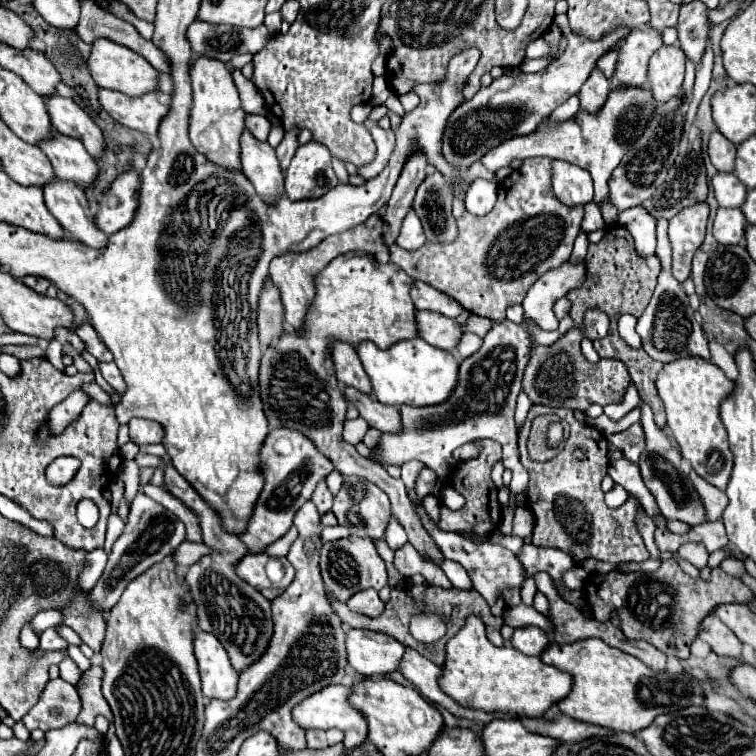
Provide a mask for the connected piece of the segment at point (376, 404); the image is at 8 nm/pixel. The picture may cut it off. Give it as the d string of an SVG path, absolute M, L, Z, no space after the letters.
M346 387L344 395L358 407L360 417L366 419L370 427L378 429L380 433L400 433L402 431L402 417L396 407L380 405L380 401L376 401L374 397L364 395L352 387Z

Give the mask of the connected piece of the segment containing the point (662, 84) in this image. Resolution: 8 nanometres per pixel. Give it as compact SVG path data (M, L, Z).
M664 45L652 57L648 65L648 85L656 101L670 101L682 89L686 55L680 47Z

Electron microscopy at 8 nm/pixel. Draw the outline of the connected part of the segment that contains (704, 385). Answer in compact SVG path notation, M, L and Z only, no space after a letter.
M684 357L664 365L656 381L656 387L660 399L664 401L668 429L676 437L682 457L690 461L692 469L702 479L724 491L732 475L734 457L728 447L724 425L720 421L720 403L724 397L732 395L734 383L726 379L722 369L714 363L704 361L700 357Z

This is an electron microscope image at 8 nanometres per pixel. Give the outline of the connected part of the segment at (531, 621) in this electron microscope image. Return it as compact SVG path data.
M516 605L512 609L508 609L508 613L504 613L504 623L510 627L522 627L522 625L536 625L540 629L544 629L546 633L552 631L552 623L548 623L548 619L538 613L534 607L530 605Z

